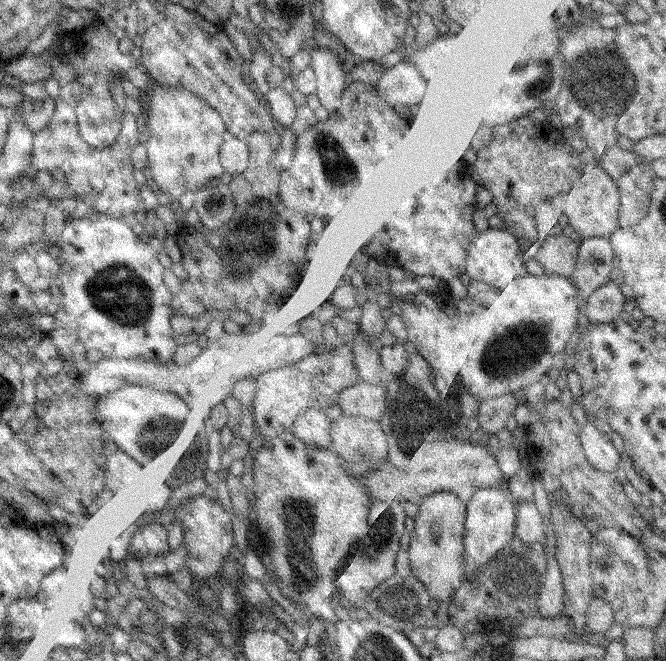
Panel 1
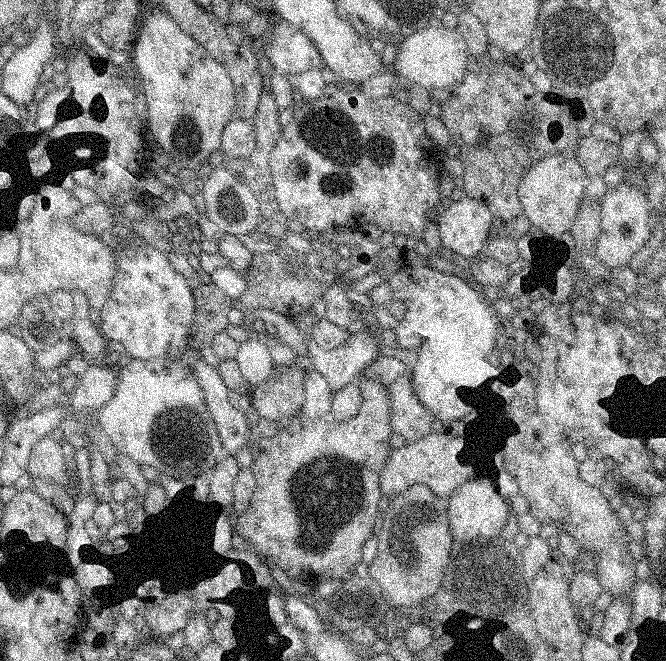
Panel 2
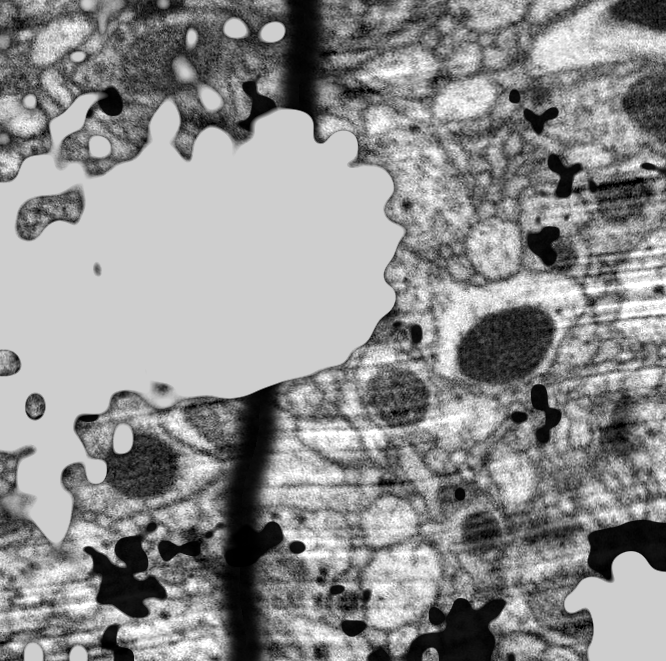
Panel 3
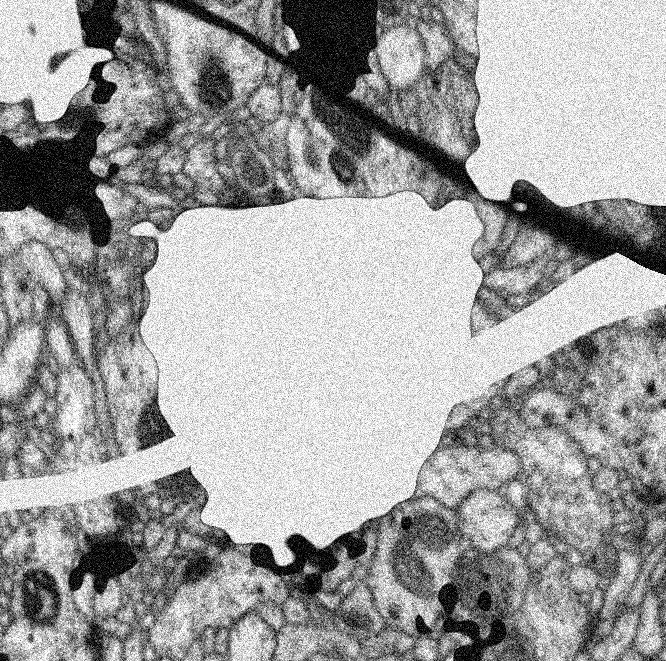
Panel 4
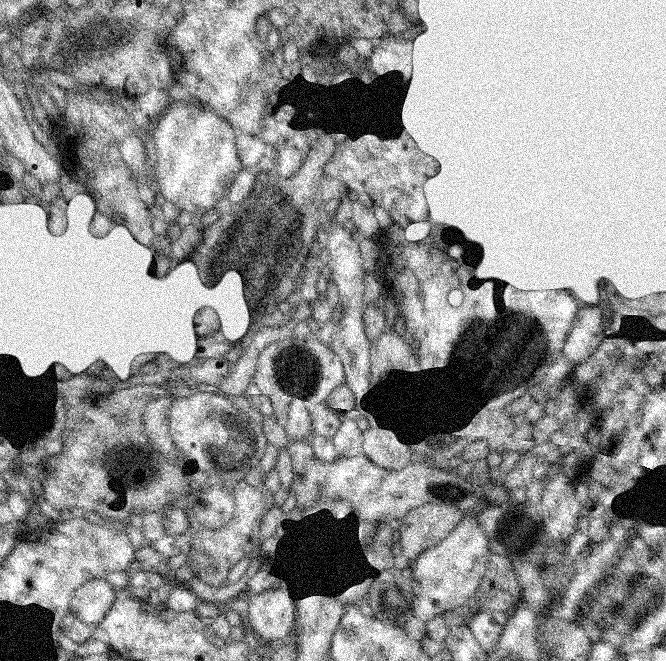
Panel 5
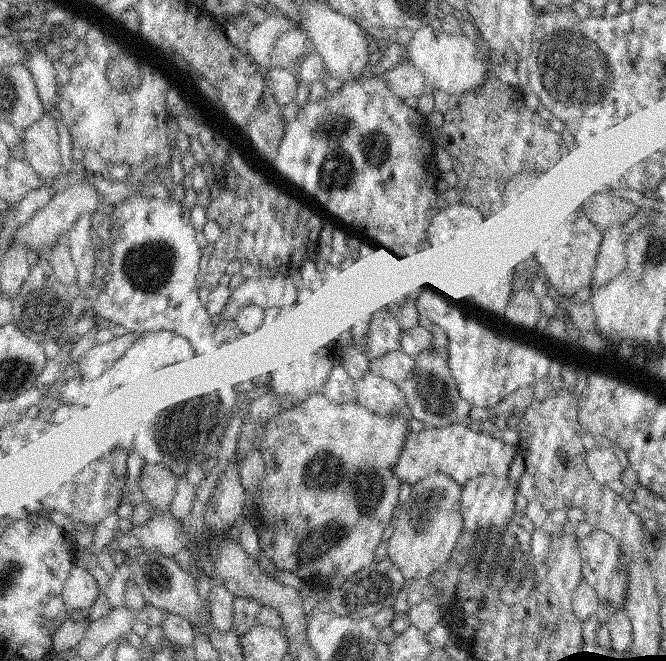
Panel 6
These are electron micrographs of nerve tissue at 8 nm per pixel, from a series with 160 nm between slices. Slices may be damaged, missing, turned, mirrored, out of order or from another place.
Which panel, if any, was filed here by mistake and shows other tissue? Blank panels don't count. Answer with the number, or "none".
none

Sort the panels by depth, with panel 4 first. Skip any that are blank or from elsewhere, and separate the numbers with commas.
4, 2, 6, 1, 5, 3

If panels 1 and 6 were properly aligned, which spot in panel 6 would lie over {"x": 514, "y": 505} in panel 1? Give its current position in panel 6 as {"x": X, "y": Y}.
{"x": 510, "y": 499}

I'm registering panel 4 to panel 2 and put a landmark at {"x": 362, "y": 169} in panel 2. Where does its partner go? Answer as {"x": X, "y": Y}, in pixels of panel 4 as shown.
{"x": 372, "y": 153}

